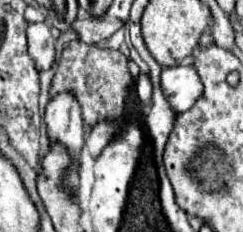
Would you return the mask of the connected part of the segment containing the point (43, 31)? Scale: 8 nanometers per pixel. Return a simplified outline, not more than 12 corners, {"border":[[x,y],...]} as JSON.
{"border":[[45,22],[29,24],[29,56],[39,72],[55,62],[55,38]]}

